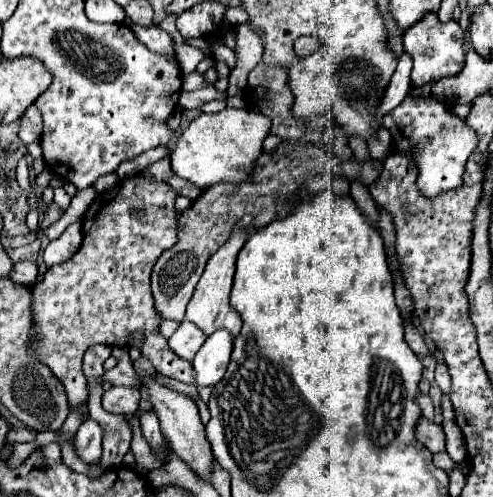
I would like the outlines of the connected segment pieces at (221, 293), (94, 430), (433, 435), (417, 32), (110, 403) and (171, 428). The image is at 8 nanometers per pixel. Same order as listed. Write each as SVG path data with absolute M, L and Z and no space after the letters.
M245 215L233 229L229 241L217 251L217 255L213 255L209 261L207 261L207 267L197 283L197 289L195 289L195 295L193 299L189 301L189 307L187 307L187 313L185 313L185 319L199 325L203 329L205 335L211 335L217 327L225 327L233 333L233 337L241 331L241 315L231 307L229 303L229 297L231 297L231 285L233 285L233 275L235 275L235 259L241 251L241 247L245 245L245 241L249 239L249 233L251 233L251 223L253 223L253 217L251 215Z
M95 419L83 421L77 435L75 435L77 455L85 463L99 461L99 457L101 457L101 441L103 441L103 427Z
M421 419L421 423L417 425L417 439L431 453L443 453L445 451L445 431L437 423L431 423L427 419Z
M427 13L419 23L409 27L403 35L405 51L413 57L413 71L411 71L411 83L415 87L423 87L429 81L439 81L443 77L457 75L465 65L465 51L463 51L463 31L459 25L441 23L437 15Z
M111 387L103 393L103 407L117 415L135 413L139 409L141 393L137 387Z
M147 377L143 381L147 387L149 387L149 393L151 393L151 407L157 411L159 415L159 423L161 423L161 431L163 431L163 437L167 439L167 443L171 445L171 451L189 465L189 469L201 477L201 479L209 479L213 475L213 463L215 463L215 457L213 457L213 449L211 449L211 443L205 435L205 427L201 423L201 417L199 417L199 411L197 411L197 405L191 397L187 395L181 395L177 391L171 391L169 387L163 387L163 385L157 385L151 377Z

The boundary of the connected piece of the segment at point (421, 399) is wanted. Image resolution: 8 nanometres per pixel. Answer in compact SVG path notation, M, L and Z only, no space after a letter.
M421 394L417 398L417 404L421 407L423 416L429 420L434 418L434 406L428 394Z

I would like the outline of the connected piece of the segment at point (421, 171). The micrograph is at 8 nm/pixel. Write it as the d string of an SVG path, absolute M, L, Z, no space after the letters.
M407 97L383 117L383 127L391 133L391 145L395 153L405 153L417 167L417 189L423 197L433 199L439 193L459 189L463 185L465 165L477 147L477 133L467 125L463 117L451 111L451 105L437 97Z

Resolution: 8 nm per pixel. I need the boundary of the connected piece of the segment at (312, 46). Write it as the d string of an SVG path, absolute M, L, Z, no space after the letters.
M307 35L307 37L299 37L295 41L295 53L297 53L297 57L307 57L307 55L315 53L319 47L321 47L321 41L317 37L309 37Z

